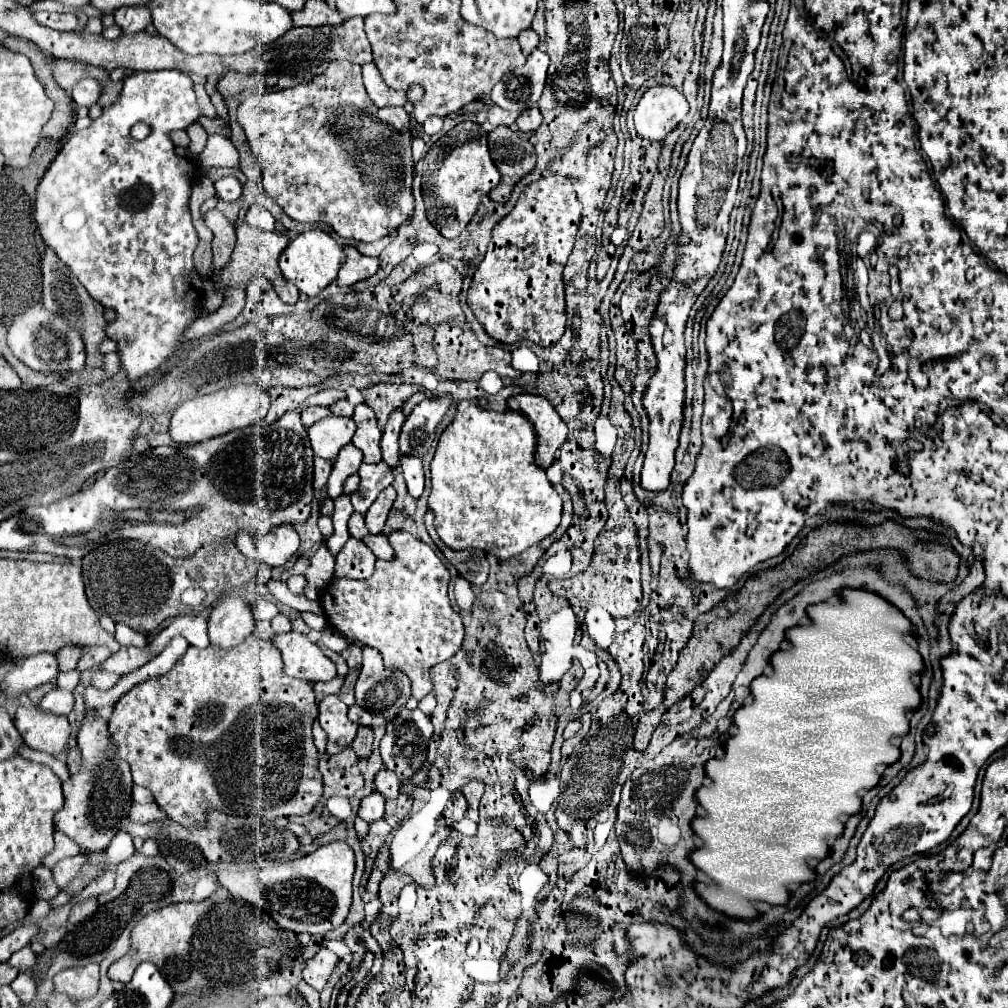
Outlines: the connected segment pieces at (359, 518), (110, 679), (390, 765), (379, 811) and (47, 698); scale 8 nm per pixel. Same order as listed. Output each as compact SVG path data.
M352 513L348 519L348 531L352 537L356 539L364 539L368 535L368 527L364 525L364 515L360 513Z
M96 669L96 671L92 673L92 685L98 687L98 689L110 689L110 687L114 687L116 681L118 681L118 675L106 673L106 671L102 671L102 669Z
M402 709L400 715L388 723L386 735L380 741L380 755L382 755L382 763L386 769L394 771L398 775L400 781L410 779L414 773L418 773L426 761L428 755L428 743L432 739L432 721L430 717L426 717L420 709L408 711Z
M378 791L370 793L366 799L362 799L360 809L358 809L358 817L362 817L366 823L374 823L374 821L382 819L384 803L386 803L386 799Z
M54 689L44 695L44 699L38 703L38 709L52 715L70 715L72 705L74 705L74 697L70 691Z

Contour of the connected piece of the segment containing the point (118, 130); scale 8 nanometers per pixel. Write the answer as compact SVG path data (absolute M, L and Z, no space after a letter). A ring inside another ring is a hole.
M136 71L136 73L128 75L124 79L124 89L122 89L118 101L112 107L104 109L104 113L98 119L94 119L90 127L86 127L82 131L72 131L68 135L66 143L58 151L58 155L52 161L52 165L48 167L48 171L44 173L44 177L38 185L38 191L36 191L36 221L38 221L38 229L40 229L44 243L60 257L60 261L64 265L68 265L68 269L74 273L74 277L86 287L90 297L94 297L104 307L116 311L116 321L108 323L106 333L110 339L118 341L118 355L122 359L122 369L128 373L130 381L136 381L138 377L156 371L178 349L178 345L182 343L184 329L194 321L194 315L192 315L194 303L200 297L200 289L196 287L196 283L202 283L202 279L200 279L200 275L194 267L194 261L192 261L192 253L198 245L198 235L196 235L196 229L192 225L192 217L190 217L190 209L188 209L188 199L190 199L192 185L194 185L194 173L198 179L200 171L198 171L196 163L188 161L186 157L176 155L174 143L168 137L170 131L186 129L188 125L196 123L196 119L200 117L200 109L196 105L196 95L194 95L192 87L194 87L194 83L192 83L190 75L184 71ZM136 123L146 123L152 129L150 135L142 141L130 137L130 129Z

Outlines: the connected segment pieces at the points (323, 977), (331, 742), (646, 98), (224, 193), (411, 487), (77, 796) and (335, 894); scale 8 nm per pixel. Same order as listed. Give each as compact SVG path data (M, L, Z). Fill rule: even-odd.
M322 949L316 957L312 957L308 963L306 963L306 969L304 969L304 981L308 985L312 985L316 991L322 991L322 987L326 985L328 977L332 975L336 963L338 963L338 955L334 955L330 949Z
M326 695L318 703L318 709L320 709L318 721L328 735L326 753L336 755L336 753L344 751L346 747L350 747L354 737L356 737L358 727L356 727L356 723L352 723L348 719L348 707L340 701L340 697L338 695Z
M656 85L648 89L636 105L634 127L638 137L646 141L664 141L686 113L688 101L678 89Z
M222 177L214 183L216 197L222 201L236 201L242 195L242 185L236 177Z
M402 457L400 459L402 465L402 473L406 479L406 487L408 487L408 495L418 499L424 491L424 467L422 461L416 457Z
M88 717L78 733L78 749L82 751L82 771L64 783L66 801L54 817L54 827L72 837L80 845L82 853L104 851L118 831L130 831L132 837L142 839L156 838L162 829L160 823L143 825L128 821L132 805L132 775L128 763L116 757L116 745L110 739L106 723Z
M344 841L318 847L314 853L292 859L278 867L252 871L220 871L218 881L230 895L266 909L272 919L288 931L324 935L340 927L352 905L354 851Z

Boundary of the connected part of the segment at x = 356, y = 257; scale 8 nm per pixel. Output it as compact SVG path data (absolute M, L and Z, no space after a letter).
M346 245L344 253L346 253L346 261L340 267L338 279L336 279L336 283L340 287L350 287L350 285L354 285L354 283L358 283L362 279L372 277L378 271L378 259L362 255L356 247Z

